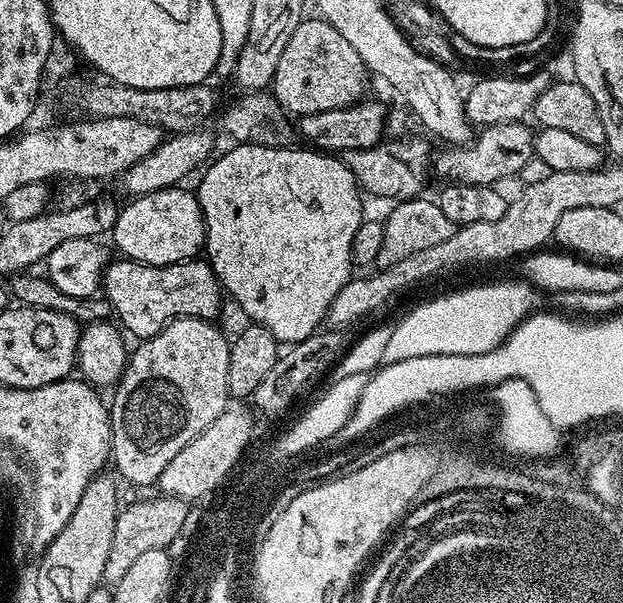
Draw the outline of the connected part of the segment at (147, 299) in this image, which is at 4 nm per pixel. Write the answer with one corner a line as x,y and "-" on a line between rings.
128,259
110,260
103,278
104,293
106,299
109,300
110,307
117,312
118,319
125,324
124,332
126,334
134,333
137,339
154,337
178,317
198,317
204,321
216,322
218,320
217,308
221,305
221,297
223,298
222,287
208,260
205,259
180,261
174,265
144,265

